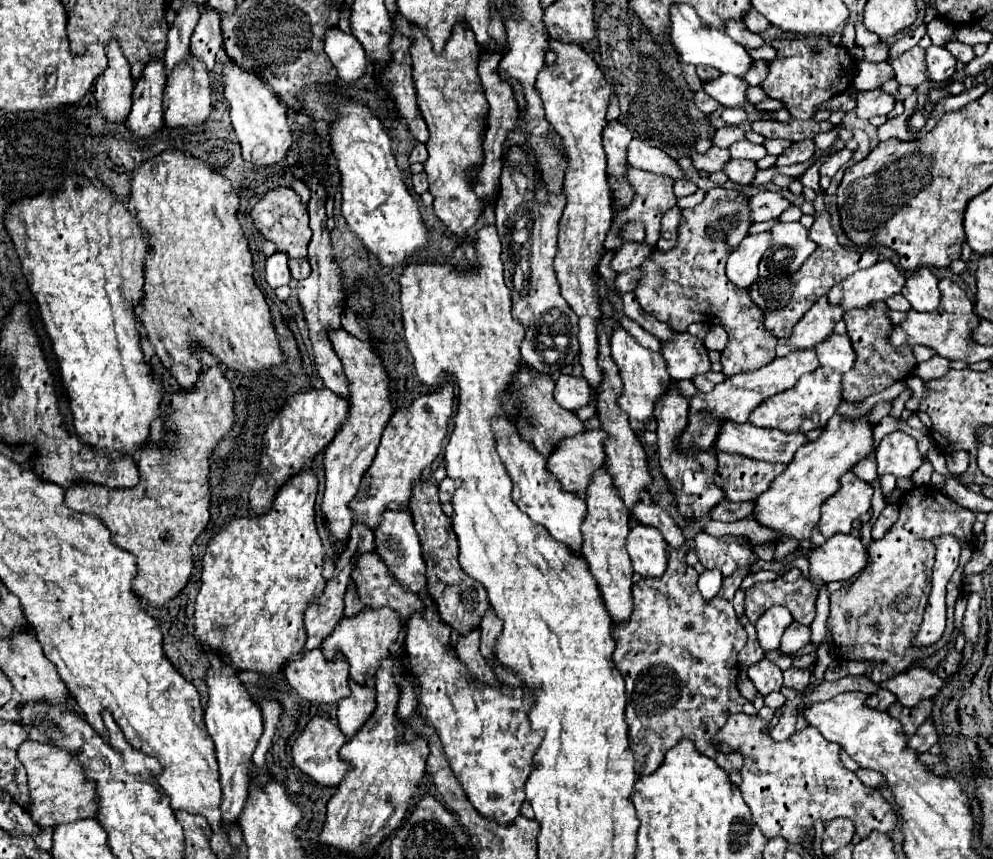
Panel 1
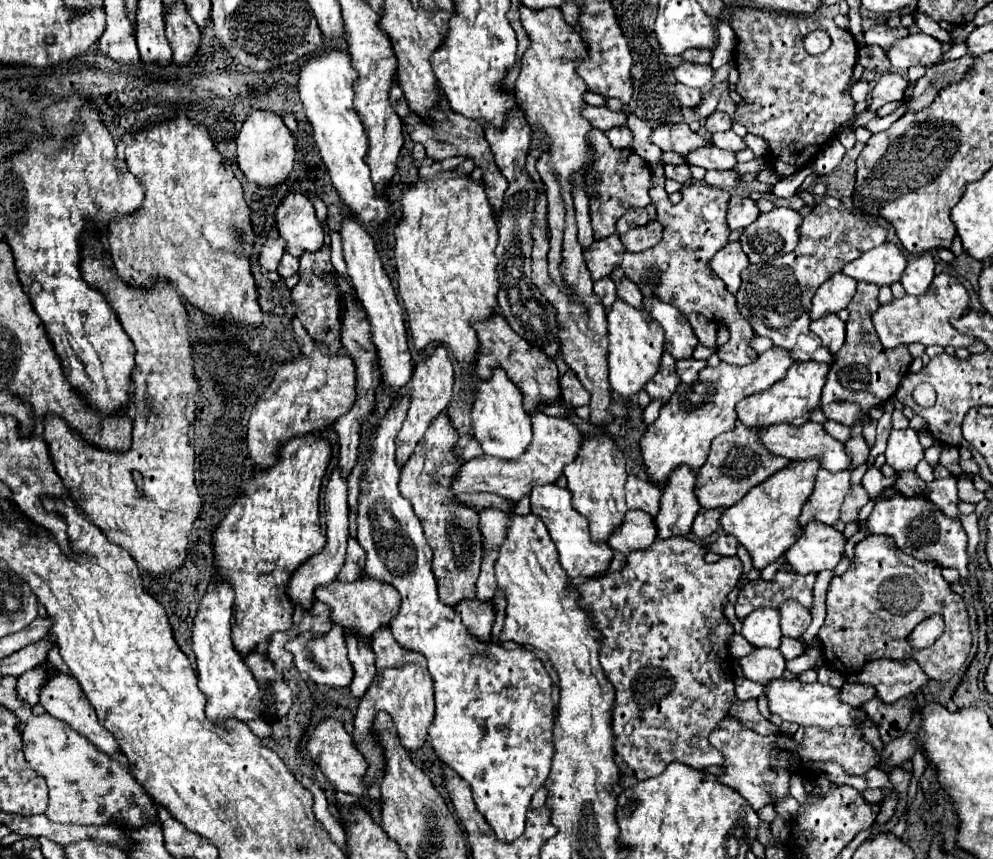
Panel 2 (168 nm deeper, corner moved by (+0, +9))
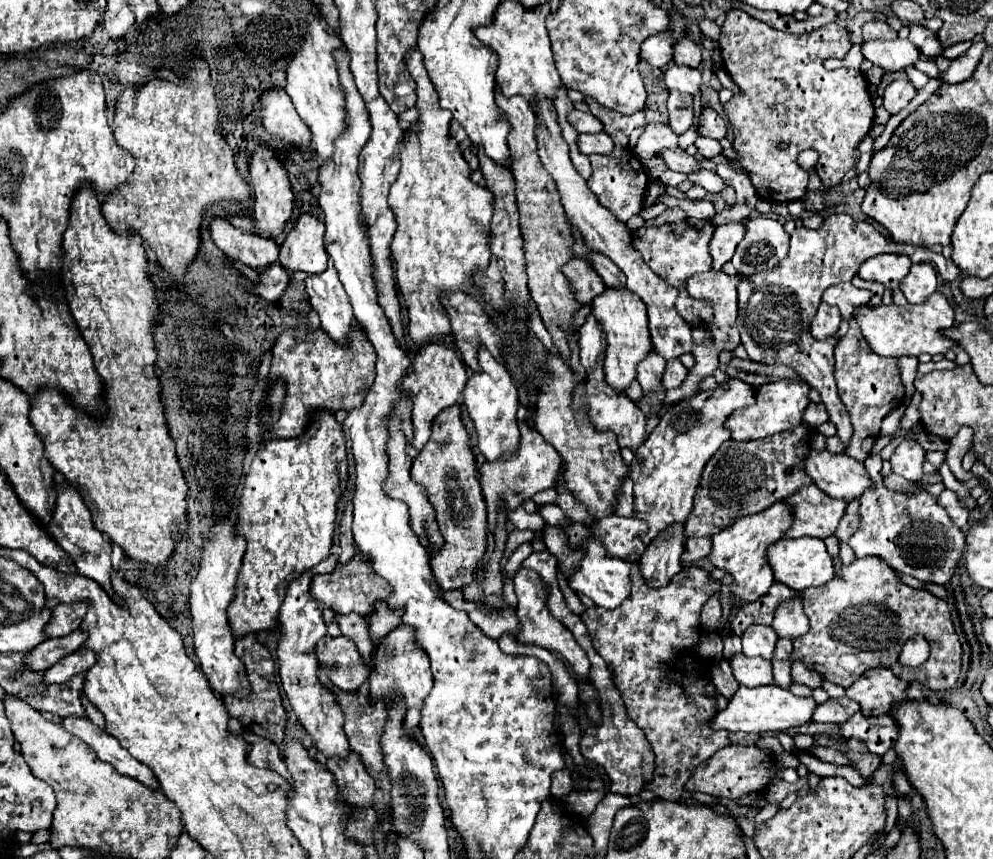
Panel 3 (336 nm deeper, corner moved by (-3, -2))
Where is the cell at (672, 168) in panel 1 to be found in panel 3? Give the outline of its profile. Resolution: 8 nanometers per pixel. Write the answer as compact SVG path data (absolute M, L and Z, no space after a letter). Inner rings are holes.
M605 131L593 133L593 135L579 135L579 151L585 155L591 155L591 153L609 155L613 151L613 143Z

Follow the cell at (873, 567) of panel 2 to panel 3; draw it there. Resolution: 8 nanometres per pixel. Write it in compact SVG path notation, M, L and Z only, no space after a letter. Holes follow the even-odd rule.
M867 555L847 567L843 565L829 583L805 591L803 607L811 629L807 635L793 639L793 659L815 667L825 681L849 687L869 669L891 667L899 679L919 681L933 691L957 685L963 649L947 603L925 589L905 585L883 559ZM911 635L923 635L931 645L931 655L919 667L901 667L899 653Z

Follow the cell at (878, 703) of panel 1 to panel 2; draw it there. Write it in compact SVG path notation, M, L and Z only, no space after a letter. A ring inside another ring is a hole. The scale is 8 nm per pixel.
M844 684L840 688L840 700L854 708L860 708L864 702L868 702L874 696L876 694L872 692L872 688L868 688L868 684Z

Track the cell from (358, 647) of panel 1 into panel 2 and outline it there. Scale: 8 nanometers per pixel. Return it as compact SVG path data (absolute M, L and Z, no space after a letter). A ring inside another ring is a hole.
M360 576L356 582L334 580L332 584L316 586L314 596L318 602L326 602L332 608L334 624L352 628L364 640L370 640L370 636L378 628L388 626L388 622L392 620L392 614L396 614L396 608L400 606L400 594L396 592L396 588L392 588L390 584L386 584L382 580L370 578L370 576Z

